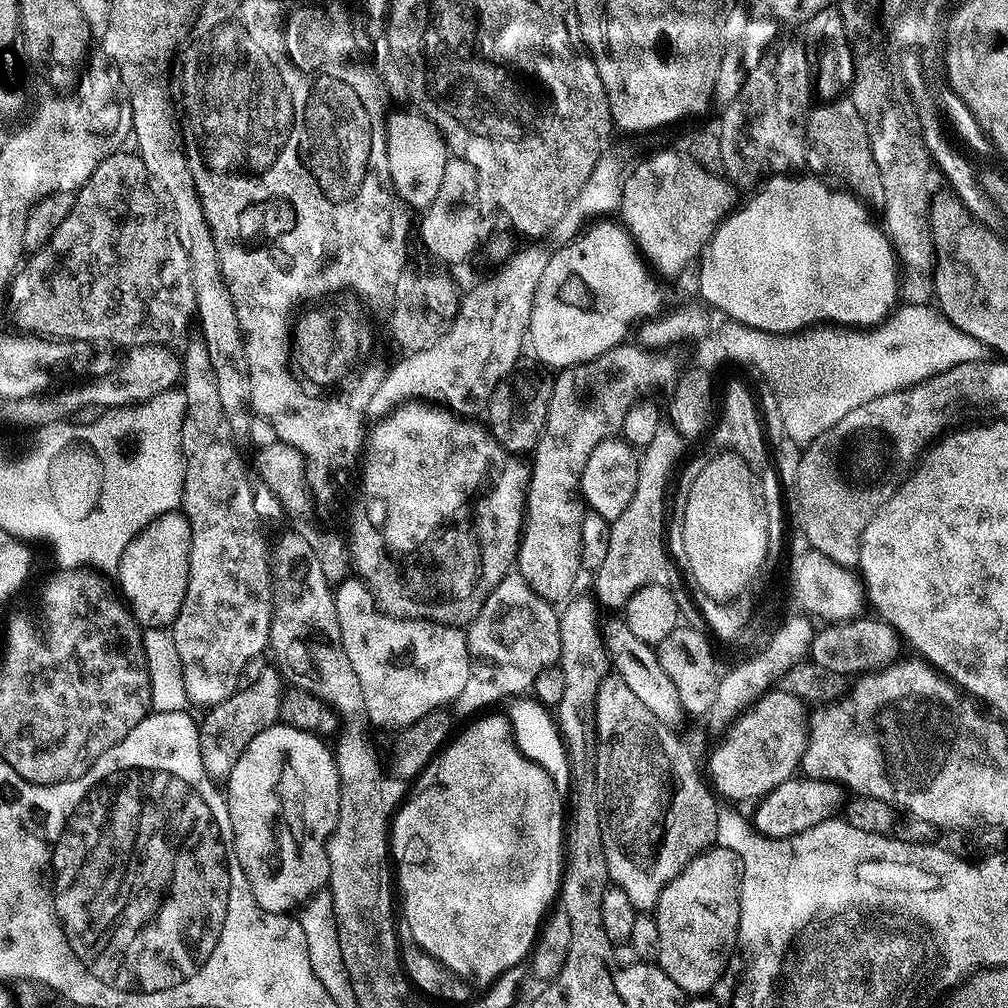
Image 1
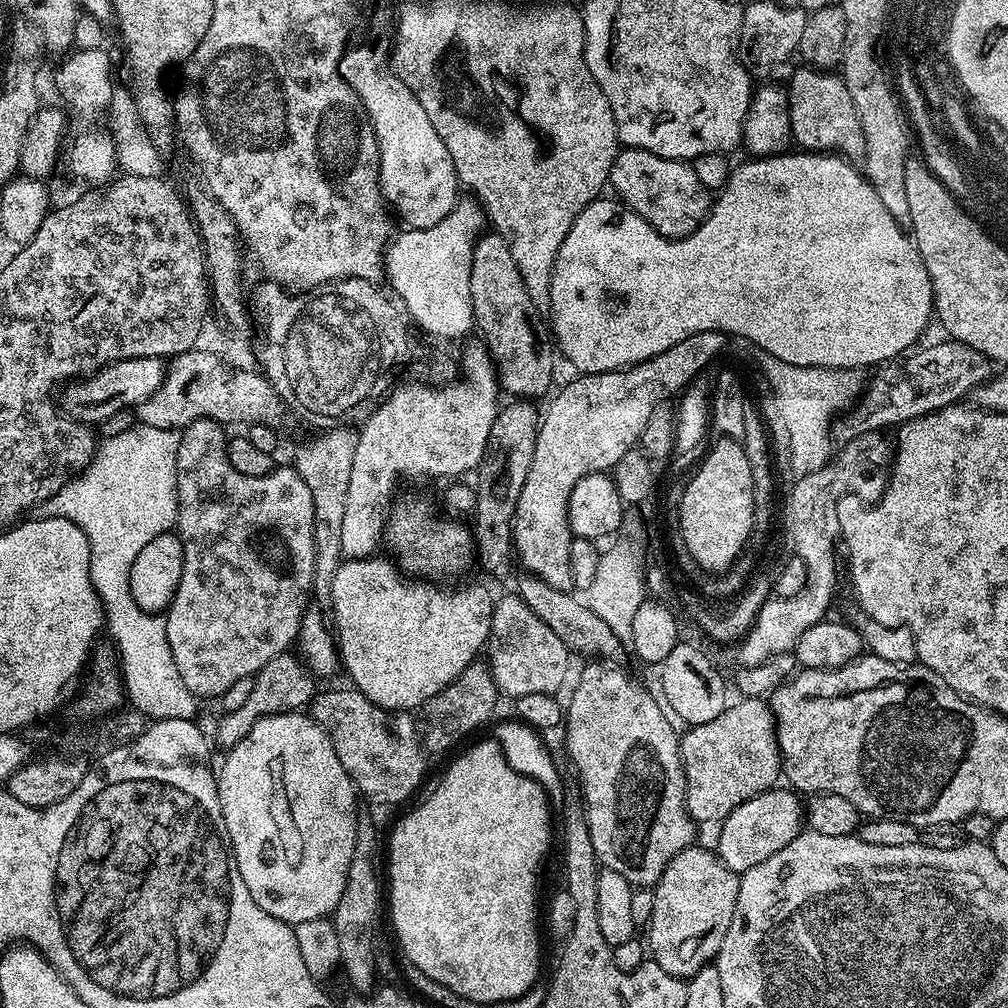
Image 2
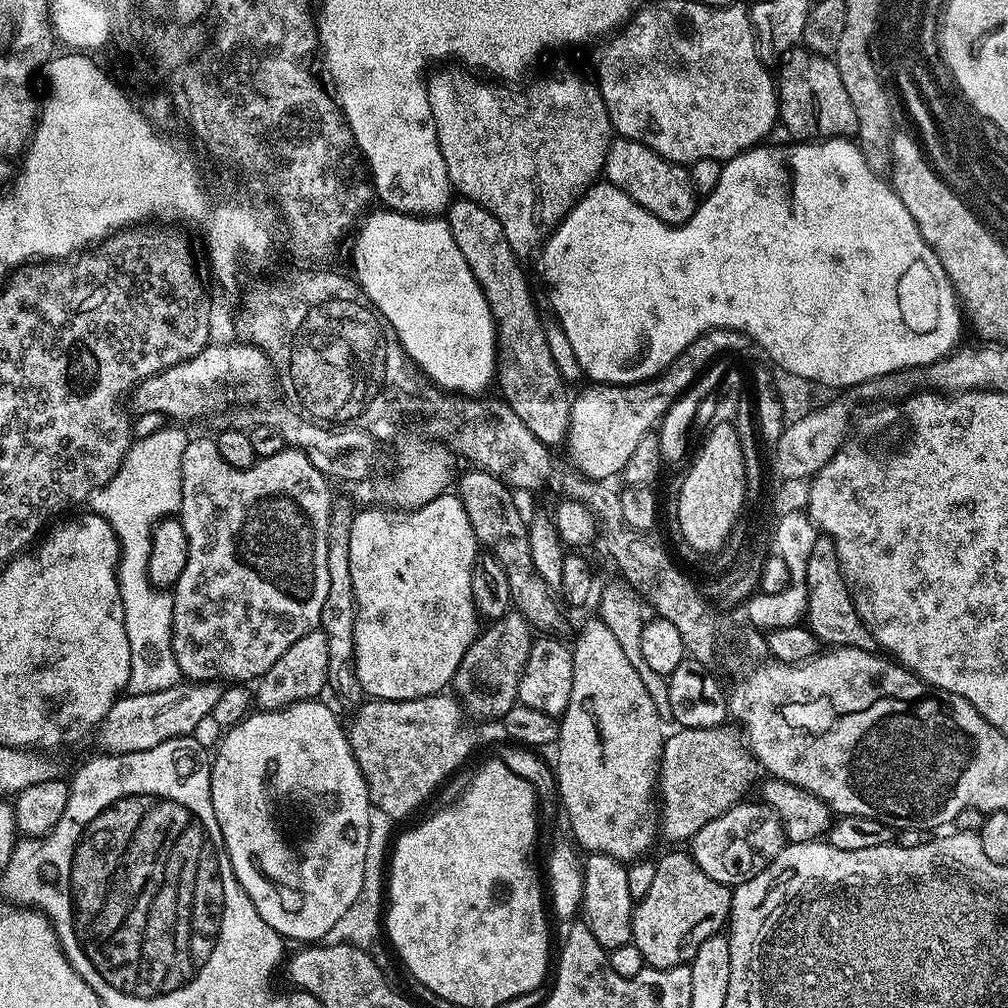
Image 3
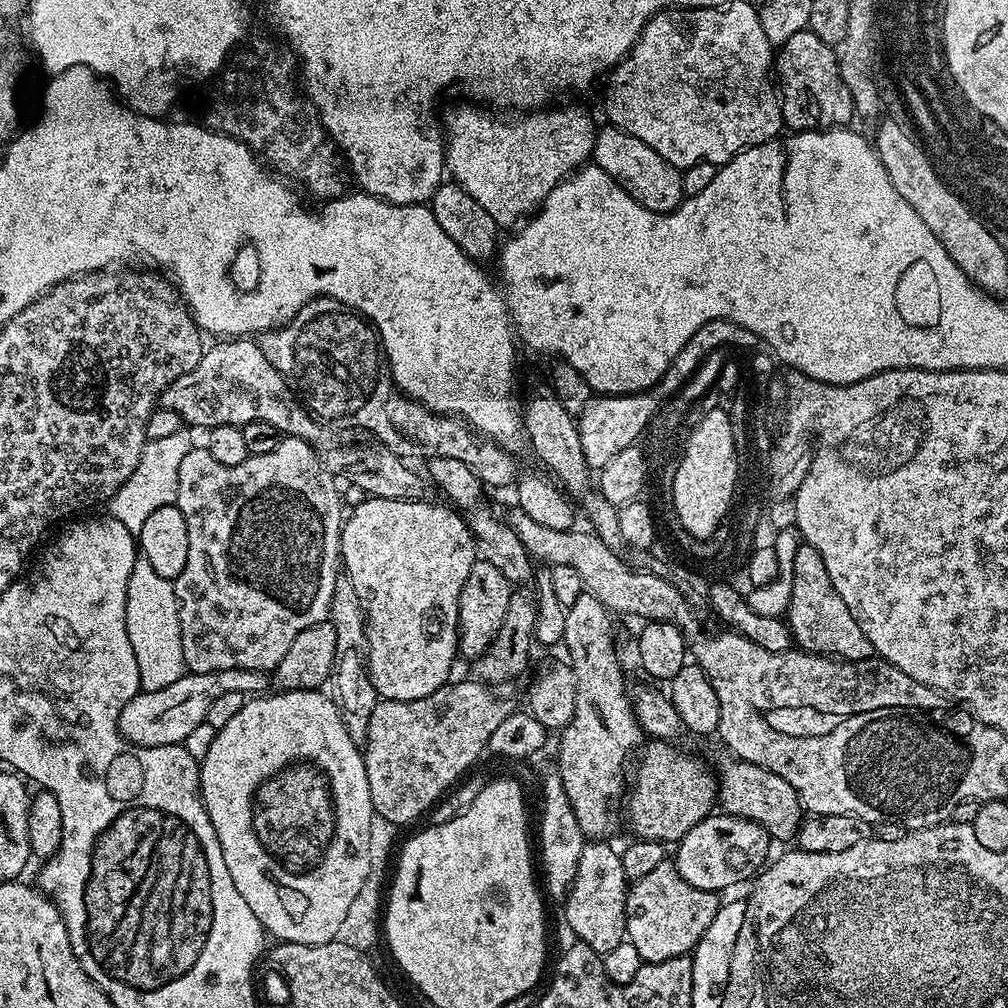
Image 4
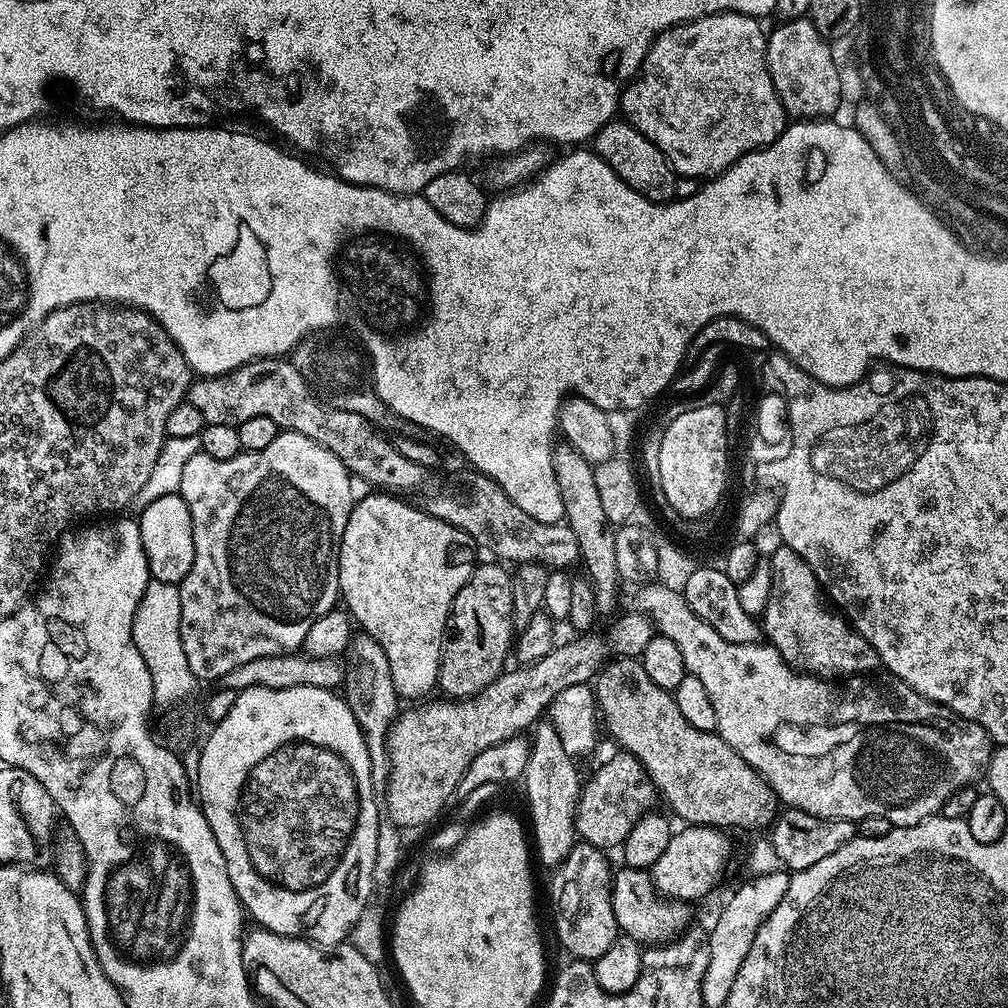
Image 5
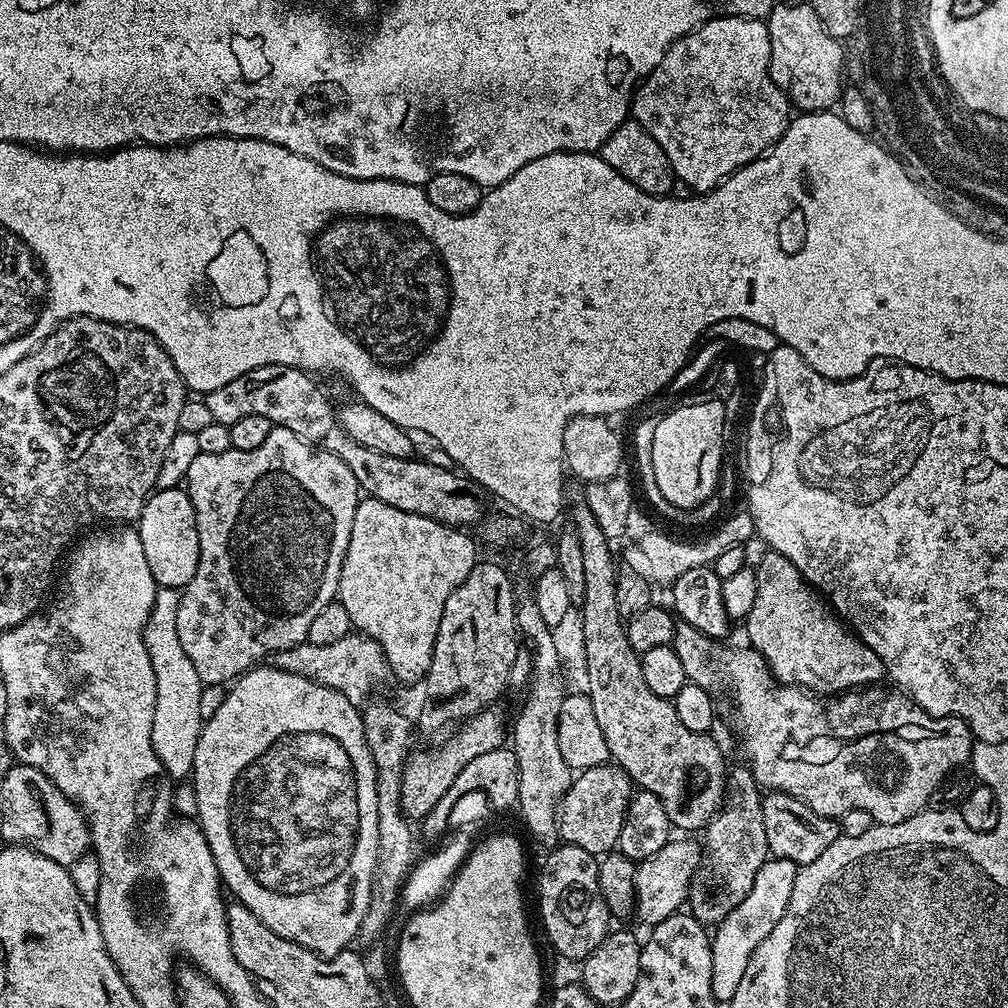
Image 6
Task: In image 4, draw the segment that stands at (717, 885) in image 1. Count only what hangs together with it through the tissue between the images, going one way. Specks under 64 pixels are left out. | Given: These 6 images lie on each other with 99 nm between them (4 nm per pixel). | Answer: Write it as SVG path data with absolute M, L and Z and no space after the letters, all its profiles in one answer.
M665 862L654 866L646 878L631 881L626 898L626 938L638 950L644 964L661 964L670 958L686 956L695 948L697 942L706 934L706 926L714 922L714 914L718 914L722 900L717 893L698 890L698 886L690 886L682 874L678 874L675 863Z

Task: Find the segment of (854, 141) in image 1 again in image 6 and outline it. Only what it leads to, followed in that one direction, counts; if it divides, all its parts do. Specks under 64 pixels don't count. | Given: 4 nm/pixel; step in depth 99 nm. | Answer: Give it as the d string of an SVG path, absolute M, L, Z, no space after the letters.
M777 3L768 13L766 23L770 34L768 72L788 97L789 105L800 108L796 110L801 113L835 109L844 87L843 50L822 26L822 18L818 18L811 3Z

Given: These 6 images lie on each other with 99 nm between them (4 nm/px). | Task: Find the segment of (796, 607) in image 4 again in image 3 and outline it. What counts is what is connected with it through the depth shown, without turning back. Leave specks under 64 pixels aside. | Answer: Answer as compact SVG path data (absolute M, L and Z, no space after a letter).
M817 535L814 550L810 550L810 562L806 566L806 580L808 583L806 627L820 637L821 645L876 652L878 648L876 639L858 614L856 603L852 601L852 592L844 580L838 550L831 536Z

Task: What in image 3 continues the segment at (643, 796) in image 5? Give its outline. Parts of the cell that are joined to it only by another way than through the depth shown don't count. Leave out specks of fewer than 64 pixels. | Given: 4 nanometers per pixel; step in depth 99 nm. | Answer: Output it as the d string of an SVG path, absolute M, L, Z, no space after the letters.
M728 726L718 728L680 728L669 735L664 742L664 752L660 756L660 783L658 785L658 800L662 805L662 832L672 840L691 841L692 837L706 826L706 822L714 822L728 808L741 803L744 796L752 788L756 775L761 775L762 769L752 749L736 732L731 732Z

